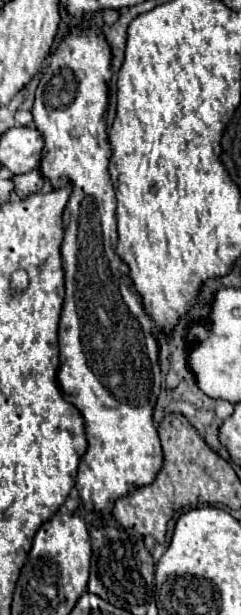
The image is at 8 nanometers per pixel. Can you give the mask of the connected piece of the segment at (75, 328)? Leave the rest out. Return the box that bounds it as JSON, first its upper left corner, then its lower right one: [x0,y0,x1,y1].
[32,23,162,515]

